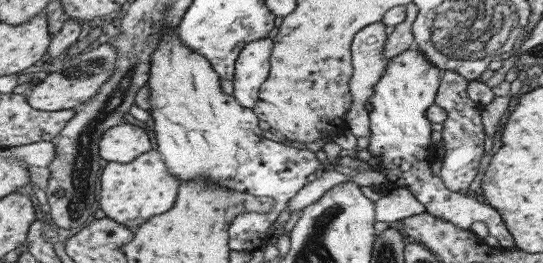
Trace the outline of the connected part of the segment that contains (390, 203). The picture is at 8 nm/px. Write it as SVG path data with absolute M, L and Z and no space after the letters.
M401 187L385 193L374 202L374 219L377 222L388 222L393 225L397 220L401 220L413 215L421 214L425 207L417 202L412 192L407 187Z

